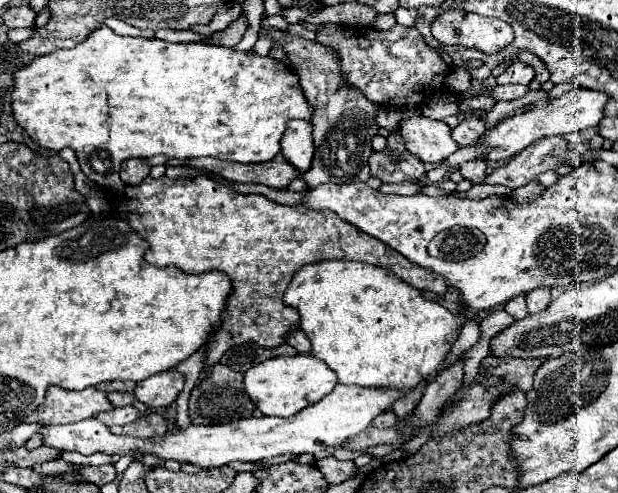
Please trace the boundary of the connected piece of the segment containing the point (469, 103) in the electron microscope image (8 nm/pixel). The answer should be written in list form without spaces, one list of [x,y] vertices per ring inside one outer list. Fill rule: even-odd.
[[[478,95],[478,97],[472,97],[472,99],[466,99],[460,103],[460,111],[470,111],[470,109],[484,109],[484,111],[490,111],[494,105],[494,99],[488,97],[488,95]]]

